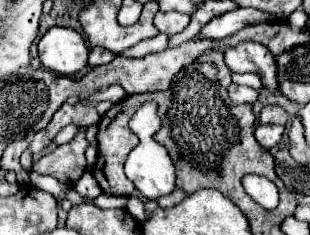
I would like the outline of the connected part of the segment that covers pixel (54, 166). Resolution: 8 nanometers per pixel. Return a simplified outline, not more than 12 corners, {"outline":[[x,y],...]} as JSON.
{"outline":[[88,140],[68,144],[34,162],[38,174],[74,184],[86,170]]}

